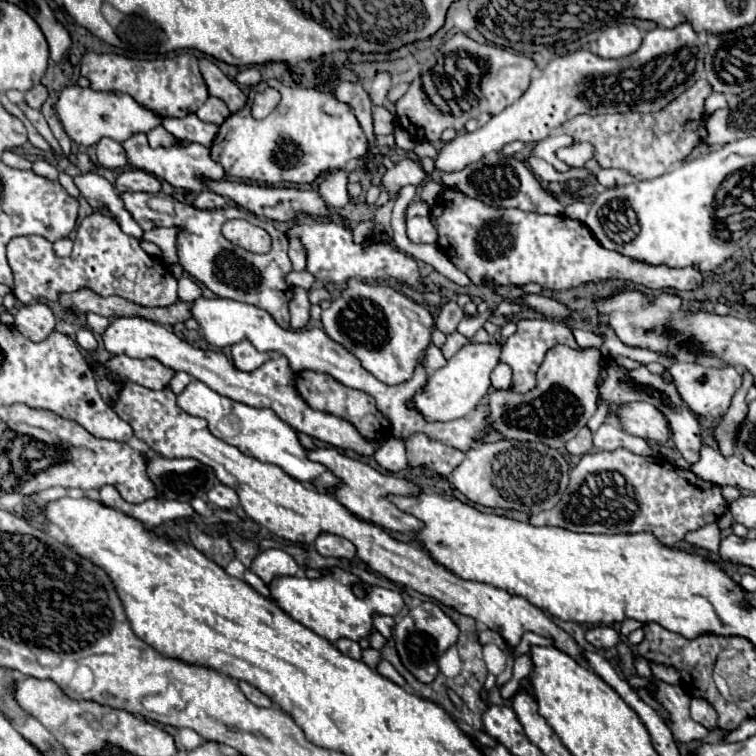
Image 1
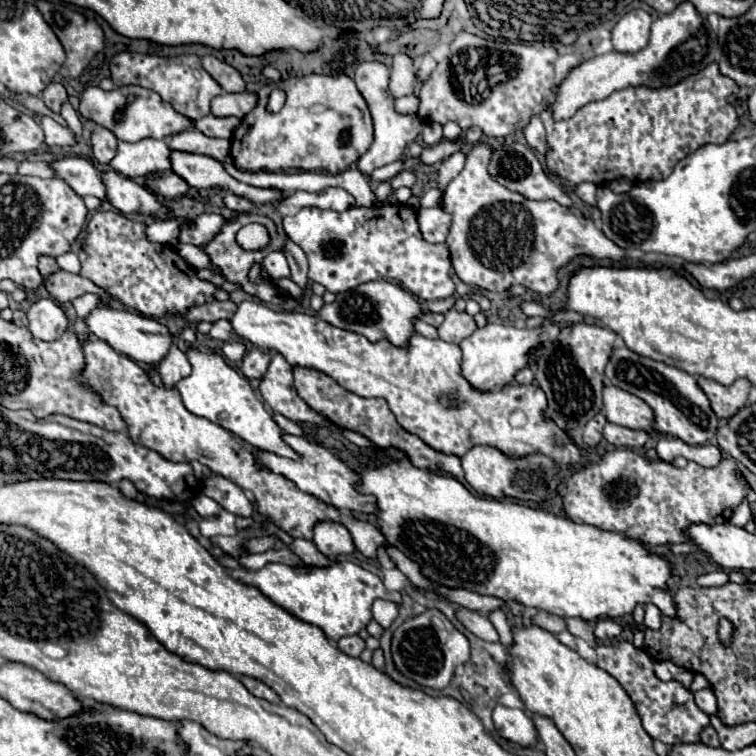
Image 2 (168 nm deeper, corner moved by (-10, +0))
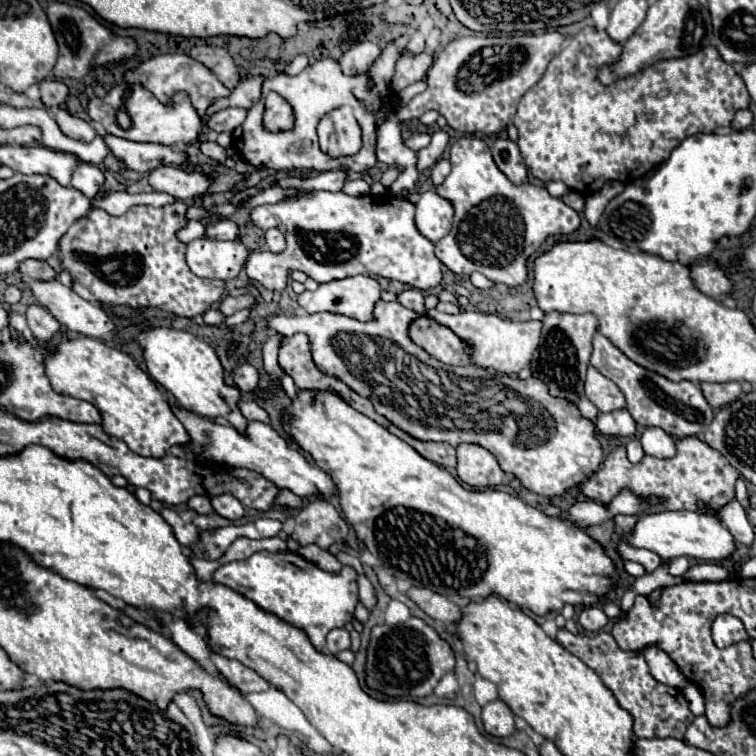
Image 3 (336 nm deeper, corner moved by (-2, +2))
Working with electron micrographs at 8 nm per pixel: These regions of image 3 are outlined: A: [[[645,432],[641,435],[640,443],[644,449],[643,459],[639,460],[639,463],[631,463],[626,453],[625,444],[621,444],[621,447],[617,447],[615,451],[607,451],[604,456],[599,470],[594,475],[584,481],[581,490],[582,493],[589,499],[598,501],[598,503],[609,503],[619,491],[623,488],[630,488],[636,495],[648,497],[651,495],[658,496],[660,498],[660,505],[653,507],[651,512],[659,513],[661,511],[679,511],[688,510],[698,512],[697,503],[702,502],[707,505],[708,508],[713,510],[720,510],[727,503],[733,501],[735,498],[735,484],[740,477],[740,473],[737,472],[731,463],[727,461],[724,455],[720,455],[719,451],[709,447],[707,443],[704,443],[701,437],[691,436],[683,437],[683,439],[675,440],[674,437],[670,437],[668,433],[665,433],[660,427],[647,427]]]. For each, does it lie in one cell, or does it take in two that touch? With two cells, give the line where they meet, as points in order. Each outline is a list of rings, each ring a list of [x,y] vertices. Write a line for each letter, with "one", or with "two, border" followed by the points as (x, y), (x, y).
A: two, border (675, 440), (675, 452), (670, 456), (660, 458), (651, 454), (646, 455)

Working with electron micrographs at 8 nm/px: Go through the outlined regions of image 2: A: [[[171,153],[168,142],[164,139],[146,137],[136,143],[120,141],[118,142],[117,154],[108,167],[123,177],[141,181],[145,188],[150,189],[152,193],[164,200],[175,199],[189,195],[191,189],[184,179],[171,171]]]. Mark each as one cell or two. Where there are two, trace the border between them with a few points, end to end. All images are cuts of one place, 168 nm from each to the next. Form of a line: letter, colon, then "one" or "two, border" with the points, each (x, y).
A: two, border (170, 171), (148, 175), (140, 180)

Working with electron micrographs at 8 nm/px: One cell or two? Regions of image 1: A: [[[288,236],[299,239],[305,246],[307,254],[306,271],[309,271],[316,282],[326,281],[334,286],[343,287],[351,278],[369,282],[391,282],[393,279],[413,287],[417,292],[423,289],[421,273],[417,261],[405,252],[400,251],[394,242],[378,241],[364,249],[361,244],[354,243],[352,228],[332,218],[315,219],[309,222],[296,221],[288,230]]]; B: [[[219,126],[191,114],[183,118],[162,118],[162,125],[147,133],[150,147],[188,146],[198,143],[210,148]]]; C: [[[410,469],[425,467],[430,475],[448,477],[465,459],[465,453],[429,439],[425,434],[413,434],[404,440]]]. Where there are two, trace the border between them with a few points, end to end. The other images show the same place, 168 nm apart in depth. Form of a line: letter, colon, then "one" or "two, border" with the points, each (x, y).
A: one
B: two, border (162, 126), (178, 139), (188, 140), (191, 144)
C: one

